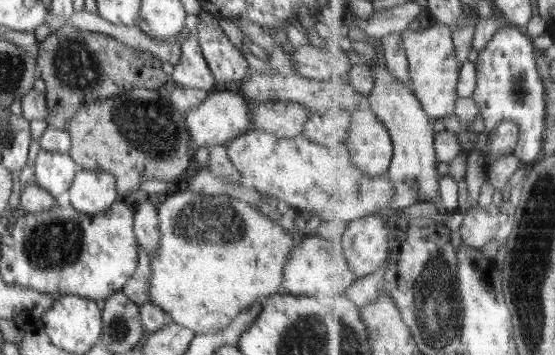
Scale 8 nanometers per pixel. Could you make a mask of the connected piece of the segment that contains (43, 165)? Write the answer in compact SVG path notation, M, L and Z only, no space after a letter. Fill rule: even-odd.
M40 149L34 162L34 182L44 187L55 199L69 190L74 180L76 163L69 153Z

